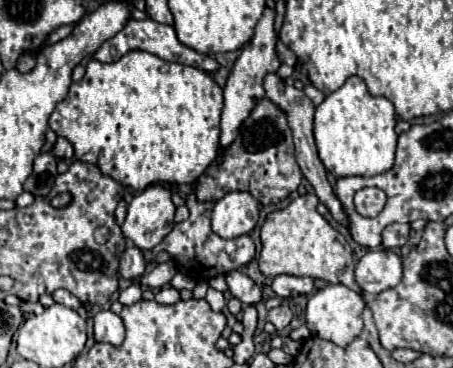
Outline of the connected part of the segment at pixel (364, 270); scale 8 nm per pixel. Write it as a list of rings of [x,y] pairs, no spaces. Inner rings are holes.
[[[390,249],[368,251],[356,265],[356,283],[368,295],[392,289],[402,279],[402,259]]]

